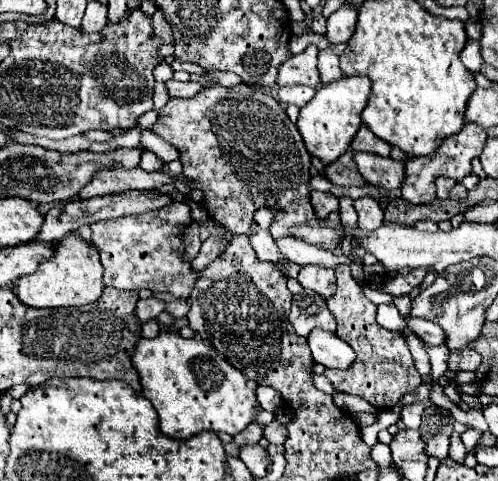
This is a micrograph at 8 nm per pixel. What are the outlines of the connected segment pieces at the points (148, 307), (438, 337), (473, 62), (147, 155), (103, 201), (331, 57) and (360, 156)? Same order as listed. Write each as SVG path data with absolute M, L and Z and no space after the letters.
M146 298L140 300L136 306L136 316L140 318L140 322L148 322L148 320L156 320L158 314L164 312L164 302L158 298Z
M408 318L408 328L412 328L424 342L442 346L444 344L444 330L440 330L438 324L422 318Z
M468 38L462 54L460 54L460 60L464 62L464 66L470 70L470 72L478 72L480 66L482 66L482 58L480 58L480 42L478 40L472 40Z
M144 150L144 156L140 160L140 168L148 170L148 172L158 172L162 168L162 160L156 154L152 154L150 150Z
M128 190L122 194L110 194L110 196L96 196L96 198L88 198L88 200L70 200L66 204L54 206L44 220L44 226L38 234L40 240L44 242L58 242L64 238L64 234L70 232L78 232L80 226L84 224L94 224L94 222L102 222L102 220L112 220L112 218L120 218L124 214L144 214L148 210L156 210L156 208L164 208L170 202L170 196L164 196L156 190Z
M338 44L338 46L328 46L326 50L320 50L318 54L318 72L320 72L320 84L326 86L330 82L340 80L344 74L338 66L340 62L340 54L344 52L346 44Z
M356 152L354 160L358 164L360 174L378 186L384 186L386 190L400 188L406 178L406 162L404 160L392 160L390 156L378 156L370 152Z

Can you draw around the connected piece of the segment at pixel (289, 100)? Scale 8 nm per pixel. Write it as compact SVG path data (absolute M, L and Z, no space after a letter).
M286 86L286 88L280 88L278 98L284 104L296 104L302 108L314 98L314 94L316 94L316 90L306 88L306 86Z

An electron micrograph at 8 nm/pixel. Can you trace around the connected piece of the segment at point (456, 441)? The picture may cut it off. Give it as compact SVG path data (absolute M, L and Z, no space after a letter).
M454 432L452 438L450 438L450 452L448 452L448 456L450 456L454 462L464 462L466 448L464 448L464 444L462 444L458 432Z

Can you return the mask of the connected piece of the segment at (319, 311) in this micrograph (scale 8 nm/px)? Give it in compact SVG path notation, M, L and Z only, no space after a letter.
M302 290L292 296L288 320L300 336L308 336L314 328L336 332L336 320L328 310L326 300L312 290Z

